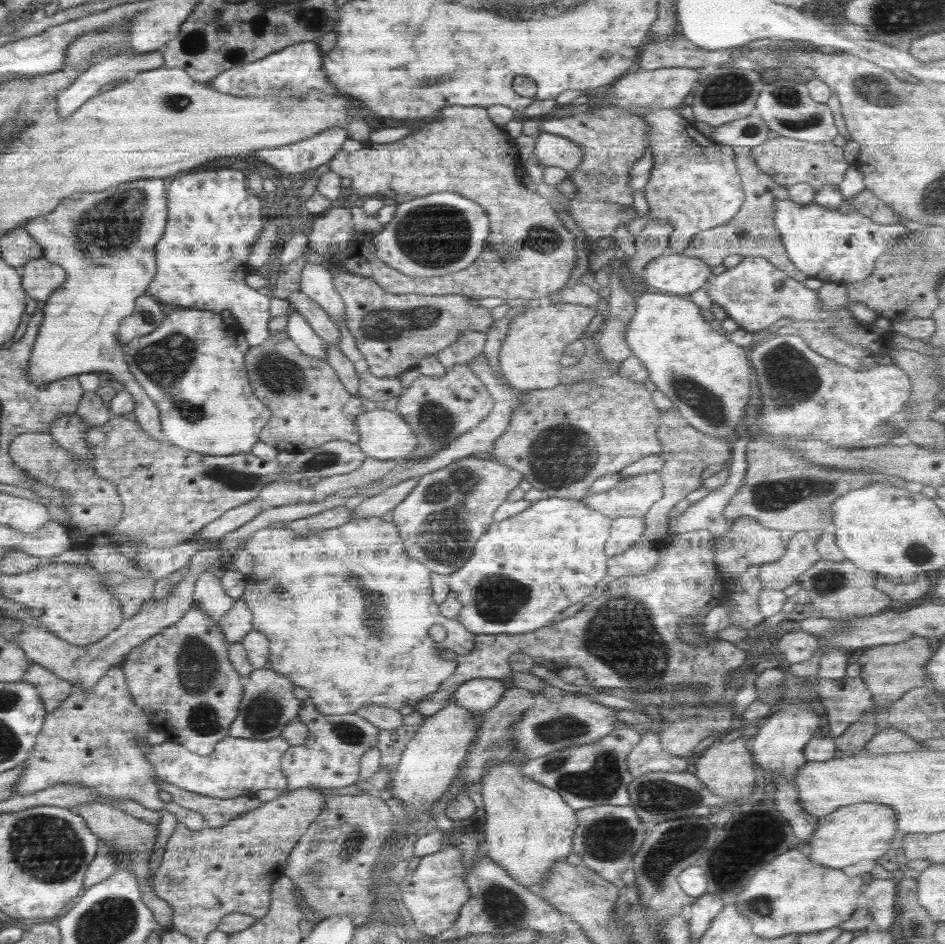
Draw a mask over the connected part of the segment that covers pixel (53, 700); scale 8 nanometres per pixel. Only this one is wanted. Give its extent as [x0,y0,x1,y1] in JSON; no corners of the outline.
[22,661,73,713]

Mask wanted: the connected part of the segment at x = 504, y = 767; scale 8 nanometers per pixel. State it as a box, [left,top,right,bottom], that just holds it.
[482,754,578,891]

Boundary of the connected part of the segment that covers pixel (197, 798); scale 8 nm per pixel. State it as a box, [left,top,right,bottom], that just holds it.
[153,776,263,828]

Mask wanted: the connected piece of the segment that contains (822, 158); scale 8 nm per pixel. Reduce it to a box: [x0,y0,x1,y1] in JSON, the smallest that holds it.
[751,135,850,191]

